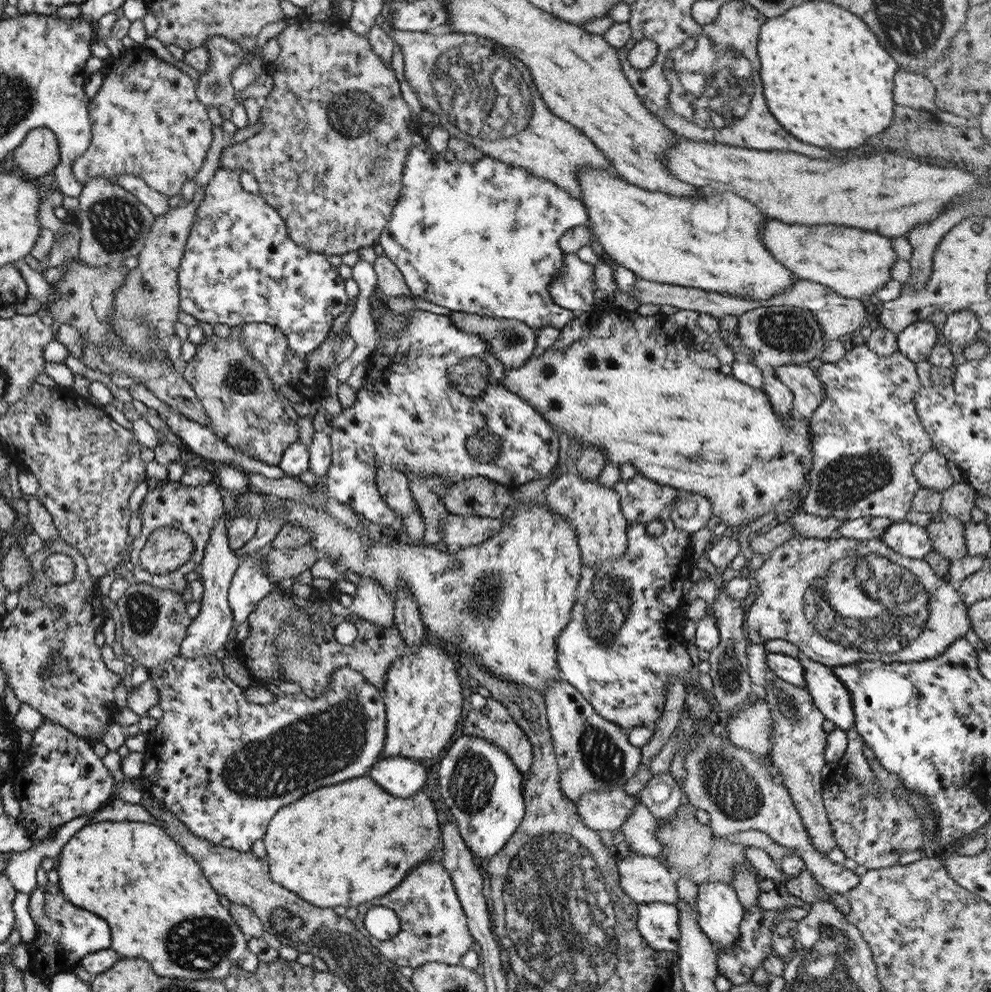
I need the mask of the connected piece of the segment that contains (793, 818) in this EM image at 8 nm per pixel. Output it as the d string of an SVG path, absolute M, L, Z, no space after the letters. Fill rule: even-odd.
M707 729L691 743L689 751L691 753L687 754L683 762L684 777L681 778L683 799L693 805L695 809L700 808L709 816L709 826L713 837L723 837L747 830L764 832L773 842L794 849L804 861L804 868L812 874L814 882L821 888L844 895L857 887L859 877L852 870L844 868L840 863L832 863L809 842L810 838L793 806L787 789L783 785L773 783L771 774L767 772L765 757L751 754L747 749L737 747L727 737L713 735Z

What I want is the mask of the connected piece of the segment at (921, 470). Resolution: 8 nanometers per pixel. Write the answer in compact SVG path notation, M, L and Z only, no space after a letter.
M934 448L919 456L912 468L918 486L938 493L953 486L954 481L945 468L945 462L946 458Z

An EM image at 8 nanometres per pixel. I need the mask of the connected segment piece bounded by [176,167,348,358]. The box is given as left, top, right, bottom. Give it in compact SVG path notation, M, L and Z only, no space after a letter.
M218 168L213 178L203 187L204 193L200 200L199 206L195 209L194 219L181 255L178 272L178 309L183 313L192 316L195 320L207 322L207 324L227 324L227 326L237 326L247 323L265 323L271 325L283 334L286 340L286 346L295 353L297 357L306 357L313 352L315 348L319 348L319 344L327 338L327 334L331 329L331 321L337 318L346 308L347 296L344 291L344 280L339 277L337 268L327 262L325 255L307 250L306 248L296 245L288 235L283 219L267 204L259 194L251 194L240 185L240 176L235 169Z

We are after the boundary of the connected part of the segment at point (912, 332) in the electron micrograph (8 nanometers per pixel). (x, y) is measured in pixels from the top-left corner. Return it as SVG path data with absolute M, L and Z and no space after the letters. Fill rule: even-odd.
M929 319L907 325L896 335L897 351L912 363L927 361L931 348L939 336Z

